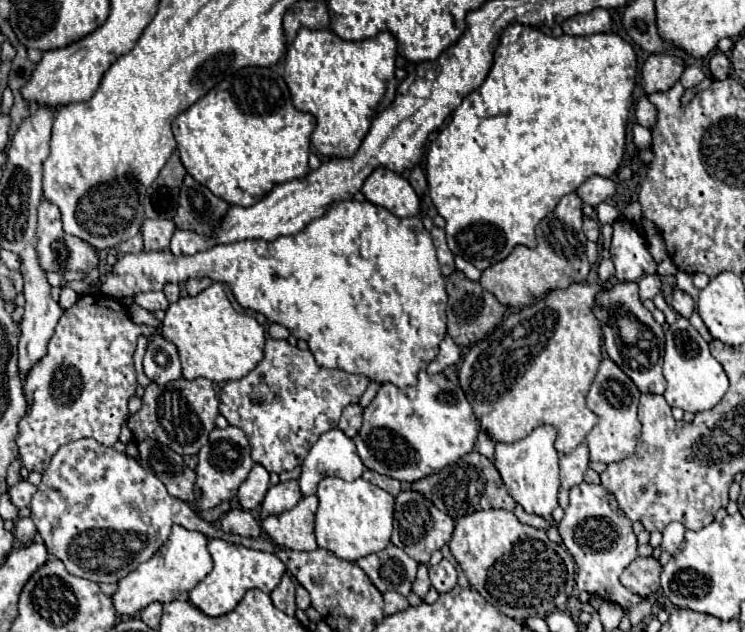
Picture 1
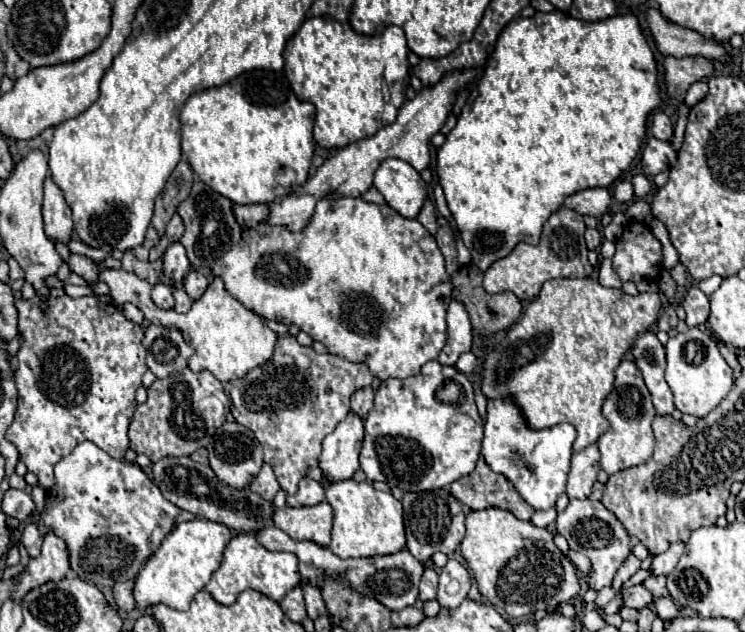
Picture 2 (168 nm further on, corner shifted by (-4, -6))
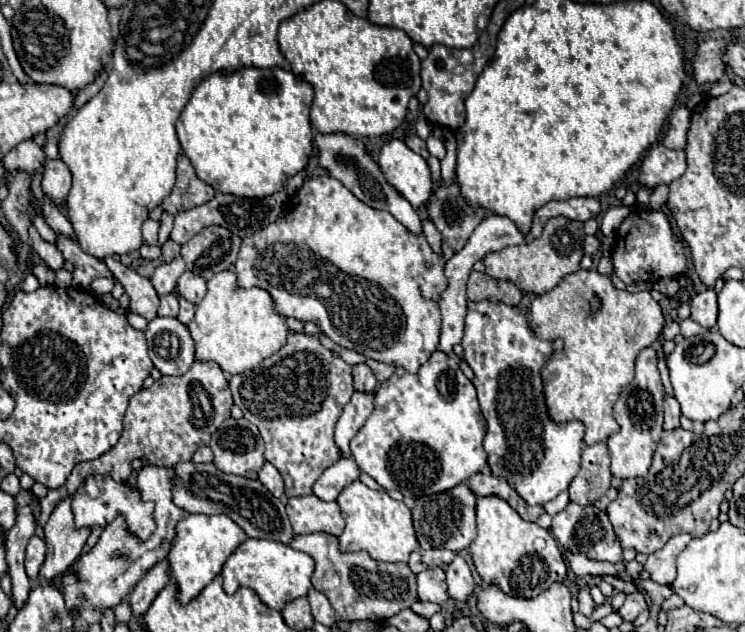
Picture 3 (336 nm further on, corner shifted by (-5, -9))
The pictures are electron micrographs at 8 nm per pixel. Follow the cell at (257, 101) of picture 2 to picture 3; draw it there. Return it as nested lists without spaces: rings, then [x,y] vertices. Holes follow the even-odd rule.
[[[242,67],[230,73],[216,71],[192,91],[186,109],[176,121],[176,133],[182,151],[188,155],[196,175],[212,185],[216,191],[232,193],[236,197],[268,197],[280,191],[292,175],[308,165],[308,157],[312,151],[312,99],[312,85],[306,81],[298,81],[292,71],[282,67]]]

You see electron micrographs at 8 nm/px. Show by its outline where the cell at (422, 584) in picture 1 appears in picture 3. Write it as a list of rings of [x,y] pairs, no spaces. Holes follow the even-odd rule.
[[[440,567],[426,569],[416,575],[418,581],[418,599],[430,601],[430,603],[446,603],[448,601],[448,589],[446,589],[446,575]]]

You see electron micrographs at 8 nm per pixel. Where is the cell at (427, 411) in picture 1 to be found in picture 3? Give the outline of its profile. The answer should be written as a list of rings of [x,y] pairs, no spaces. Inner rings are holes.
[[[434,351],[418,373],[408,373],[406,369],[396,367],[394,375],[380,383],[376,389],[374,411],[350,441],[350,451],[358,467],[384,489],[400,491],[404,497],[422,497],[452,489],[454,485],[470,479],[474,473],[482,471],[486,467],[486,451],[482,447],[484,435],[486,419],[480,411],[472,381],[462,373],[450,355]]]

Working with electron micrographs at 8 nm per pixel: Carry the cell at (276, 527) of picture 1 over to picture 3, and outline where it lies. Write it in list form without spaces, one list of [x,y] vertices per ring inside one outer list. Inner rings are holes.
[[[314,495],[292,497],[286,511],[296,535],[324,531],[338,537],[346,525],[336,501],[322,501]]]

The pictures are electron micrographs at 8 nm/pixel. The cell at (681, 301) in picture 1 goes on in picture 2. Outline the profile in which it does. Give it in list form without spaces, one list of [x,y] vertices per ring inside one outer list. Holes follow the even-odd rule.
[[[691,286],[683,298],[683,308],[685,308],[685,322],[689,328],[693,326],[701,326],[707,322],[709,318],[709,300],[707,296],[697,288],[697,286]]]

